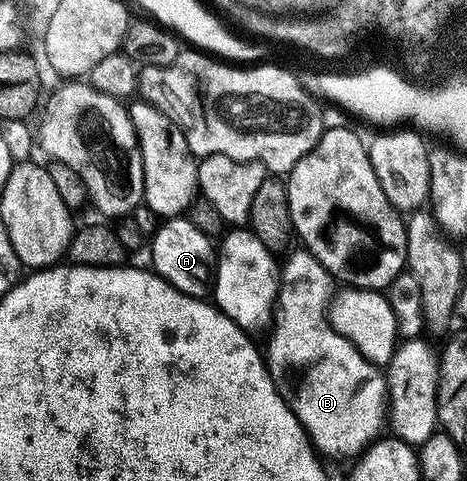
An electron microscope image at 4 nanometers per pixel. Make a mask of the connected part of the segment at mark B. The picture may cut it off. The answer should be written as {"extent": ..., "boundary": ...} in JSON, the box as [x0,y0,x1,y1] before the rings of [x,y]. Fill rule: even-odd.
{"extent":[265,248,389,460],"boundary":[[[306,248],[298,249],[292,249],[286,255],[287,263],[281,266],[279,294],[275,297],[275,312],[269,327],[271,339],[267,342],[267,350],[265,346],[267,371],[271,373],[277,392],[303,425],[303,431],[316,451],[324,459],[355,460],[384,433],[389,418],[389,382],[380,367],[361,356],[352,342],[332,328],[327,311],[331,309],[331,301],[337,294],[337,283]]]}

